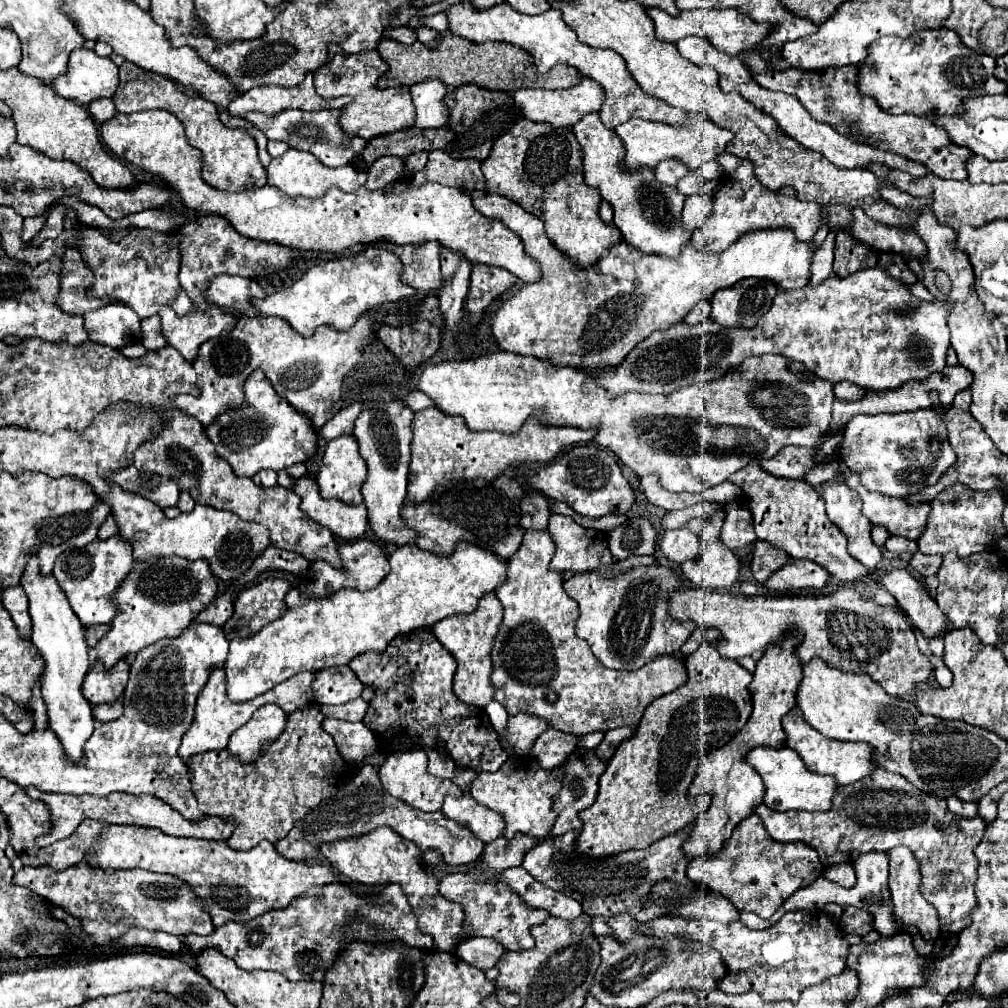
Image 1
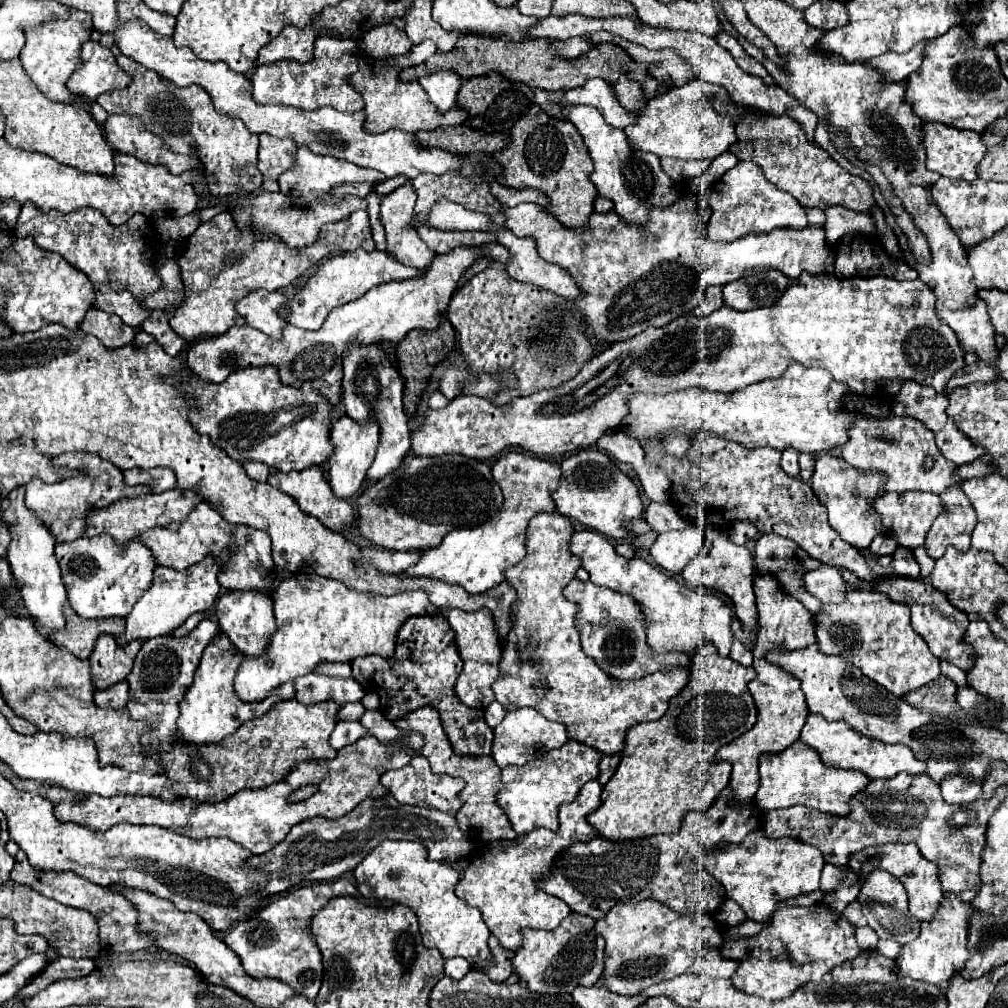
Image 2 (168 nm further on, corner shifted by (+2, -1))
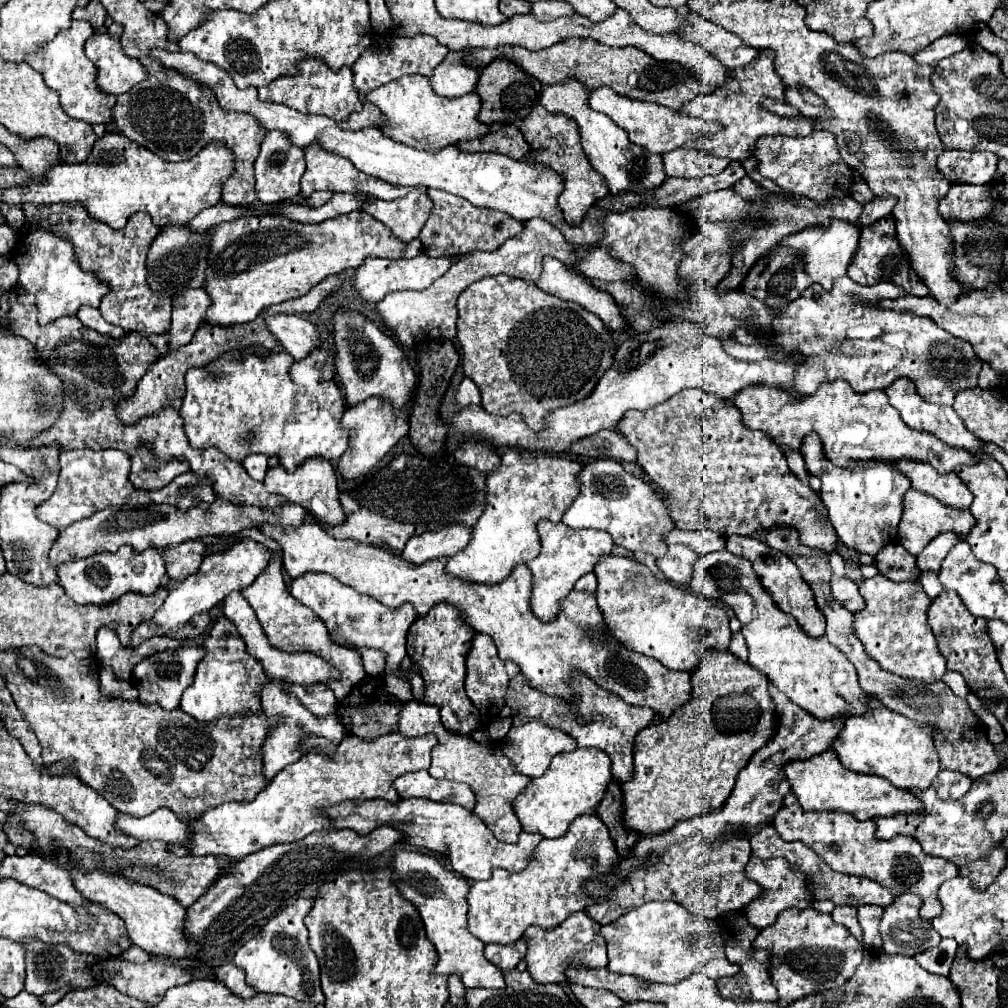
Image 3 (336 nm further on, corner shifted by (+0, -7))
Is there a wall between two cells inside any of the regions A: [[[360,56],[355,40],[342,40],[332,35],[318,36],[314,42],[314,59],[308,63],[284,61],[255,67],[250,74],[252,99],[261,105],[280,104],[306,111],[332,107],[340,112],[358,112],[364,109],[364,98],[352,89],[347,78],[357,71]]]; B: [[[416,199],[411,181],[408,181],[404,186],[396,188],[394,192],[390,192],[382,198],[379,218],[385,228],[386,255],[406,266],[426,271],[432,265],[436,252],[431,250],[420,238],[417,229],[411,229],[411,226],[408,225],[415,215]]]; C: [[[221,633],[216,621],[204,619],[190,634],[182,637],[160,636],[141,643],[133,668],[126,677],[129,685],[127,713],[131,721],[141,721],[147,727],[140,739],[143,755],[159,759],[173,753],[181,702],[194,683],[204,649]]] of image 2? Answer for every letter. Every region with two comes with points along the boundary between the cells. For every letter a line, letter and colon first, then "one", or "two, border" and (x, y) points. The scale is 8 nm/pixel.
A: one
B: one
C: one

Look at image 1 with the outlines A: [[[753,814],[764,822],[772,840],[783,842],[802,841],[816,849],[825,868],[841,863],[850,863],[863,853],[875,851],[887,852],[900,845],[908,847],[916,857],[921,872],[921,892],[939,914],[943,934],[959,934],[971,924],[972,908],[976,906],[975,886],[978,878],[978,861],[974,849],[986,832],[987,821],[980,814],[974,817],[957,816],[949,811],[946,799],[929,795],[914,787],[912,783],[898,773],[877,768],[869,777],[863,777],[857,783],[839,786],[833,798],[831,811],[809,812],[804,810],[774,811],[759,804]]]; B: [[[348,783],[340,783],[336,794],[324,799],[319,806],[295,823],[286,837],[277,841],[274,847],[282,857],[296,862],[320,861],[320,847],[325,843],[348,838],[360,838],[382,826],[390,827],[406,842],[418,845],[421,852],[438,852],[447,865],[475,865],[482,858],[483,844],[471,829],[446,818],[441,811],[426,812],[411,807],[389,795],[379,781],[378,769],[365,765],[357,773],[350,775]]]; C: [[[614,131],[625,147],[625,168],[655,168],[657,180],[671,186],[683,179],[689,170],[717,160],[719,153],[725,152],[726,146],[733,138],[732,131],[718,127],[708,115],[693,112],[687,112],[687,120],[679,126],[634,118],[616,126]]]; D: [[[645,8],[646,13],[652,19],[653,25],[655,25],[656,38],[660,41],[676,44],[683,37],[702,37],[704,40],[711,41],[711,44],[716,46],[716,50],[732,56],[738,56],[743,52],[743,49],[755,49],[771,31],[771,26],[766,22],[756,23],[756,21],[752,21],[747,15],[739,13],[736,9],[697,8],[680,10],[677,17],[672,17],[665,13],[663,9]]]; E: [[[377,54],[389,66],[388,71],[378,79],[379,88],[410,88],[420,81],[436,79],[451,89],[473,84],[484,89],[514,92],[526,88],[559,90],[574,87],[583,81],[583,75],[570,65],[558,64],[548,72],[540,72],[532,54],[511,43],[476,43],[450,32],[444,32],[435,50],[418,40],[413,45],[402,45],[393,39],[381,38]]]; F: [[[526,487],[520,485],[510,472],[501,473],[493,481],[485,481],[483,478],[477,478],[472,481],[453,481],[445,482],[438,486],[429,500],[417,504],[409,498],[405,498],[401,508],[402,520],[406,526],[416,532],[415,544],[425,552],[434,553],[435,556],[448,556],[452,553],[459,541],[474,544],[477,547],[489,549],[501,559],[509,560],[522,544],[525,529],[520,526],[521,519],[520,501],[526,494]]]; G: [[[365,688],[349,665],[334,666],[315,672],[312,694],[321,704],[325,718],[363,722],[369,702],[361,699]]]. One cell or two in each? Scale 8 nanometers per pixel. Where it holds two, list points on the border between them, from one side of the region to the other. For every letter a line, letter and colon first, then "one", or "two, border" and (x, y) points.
A: one
B: one
C: two, border (655, 167), (661, 160), (674, 157), (679, 159), (689, 169)
D: one
E: one
F: one
G: two, border (360, 697), (357, 696), (340, 704), (321, 705)

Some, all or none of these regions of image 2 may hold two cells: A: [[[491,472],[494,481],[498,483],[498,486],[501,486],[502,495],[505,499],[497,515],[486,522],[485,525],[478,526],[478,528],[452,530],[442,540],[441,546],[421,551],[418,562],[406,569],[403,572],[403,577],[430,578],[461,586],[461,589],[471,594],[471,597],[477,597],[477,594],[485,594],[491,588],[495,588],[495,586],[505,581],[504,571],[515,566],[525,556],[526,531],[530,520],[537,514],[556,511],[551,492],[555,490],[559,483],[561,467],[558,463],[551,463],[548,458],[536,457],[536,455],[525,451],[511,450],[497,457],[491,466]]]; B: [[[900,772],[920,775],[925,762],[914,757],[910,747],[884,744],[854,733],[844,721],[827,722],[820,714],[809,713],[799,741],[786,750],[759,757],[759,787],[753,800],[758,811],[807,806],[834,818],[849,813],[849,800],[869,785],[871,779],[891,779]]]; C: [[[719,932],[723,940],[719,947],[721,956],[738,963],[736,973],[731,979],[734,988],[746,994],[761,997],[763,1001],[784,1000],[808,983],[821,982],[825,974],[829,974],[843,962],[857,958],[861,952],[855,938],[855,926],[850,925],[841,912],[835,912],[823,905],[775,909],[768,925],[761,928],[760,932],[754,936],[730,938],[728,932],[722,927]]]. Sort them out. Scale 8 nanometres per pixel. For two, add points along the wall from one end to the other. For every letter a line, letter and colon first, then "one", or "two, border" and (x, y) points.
A: one
B: two, border (799, 741), (812, 747), (824, 765), (835, 768), (856, 769), (870, 779)
C: one

